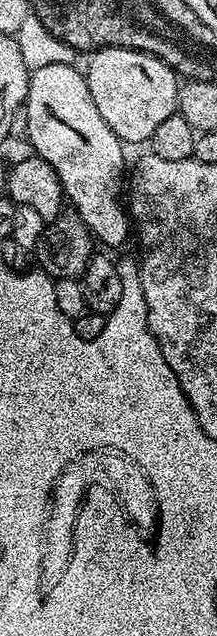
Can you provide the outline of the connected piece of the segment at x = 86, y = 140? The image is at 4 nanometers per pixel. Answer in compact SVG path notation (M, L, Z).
M70 65L40 66L31 71L24 116L25 112L26 136L34 147L31 148L33 155L56 170L65 199L74 203L71 204L73 211L90 228L95 241L110 248L120 247L132 232L127 209L123 201L122 204L118 201L118 195L124 192L124 144L112 134L112 126L100 118L85 75Z

